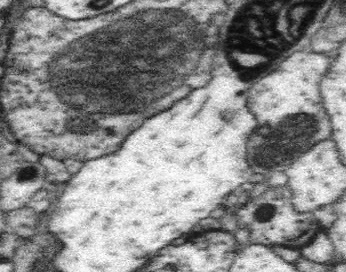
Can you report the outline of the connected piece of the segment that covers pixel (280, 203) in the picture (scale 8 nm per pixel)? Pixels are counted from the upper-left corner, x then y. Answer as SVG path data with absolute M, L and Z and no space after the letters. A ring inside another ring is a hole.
M287 186L269 187L258 197L242 199L242 206L235 214L237 214L237 228L248 230L249 244L260 244L270 249L272 246L286 246L300 250L321 228L312 212L300 213L292 208L290 189ZM262 210L268 210L268 216L260 216Z

